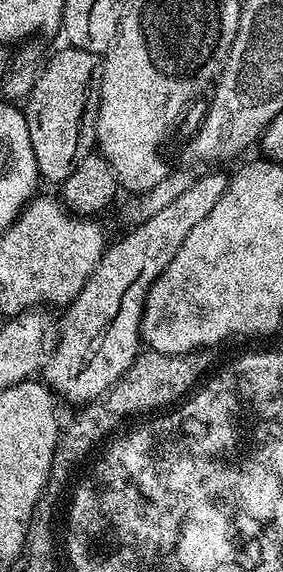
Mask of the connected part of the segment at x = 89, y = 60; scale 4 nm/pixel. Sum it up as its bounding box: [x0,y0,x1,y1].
[21,45,101,185]

